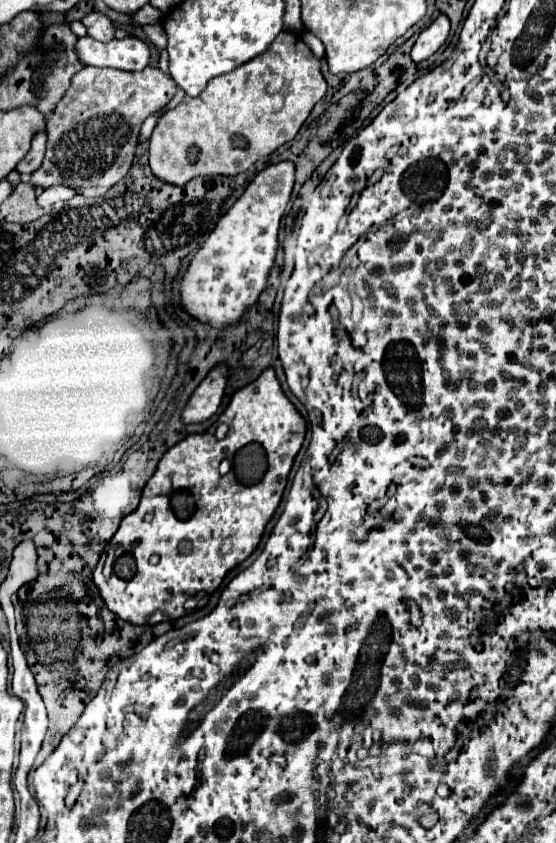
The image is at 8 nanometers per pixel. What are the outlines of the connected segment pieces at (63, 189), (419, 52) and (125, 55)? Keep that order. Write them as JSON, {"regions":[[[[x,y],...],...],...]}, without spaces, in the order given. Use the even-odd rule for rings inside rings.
{"regions":[[[[50,186],[50,188],[46,188],[46,190],[38,196],[38,204],[48,210],[54,202],[68,202],[74,194],[76,194],[76,192],[74,192],[72,188],[68,188],[68,186]]],[[[440,14],[424,32],[420,32],[420,36],[410,52],[412,60],[422,62],[422,60],[430,58],[446,42],[448,32],[450,32],[450,20],[446,14]]],[[[84,36],[76,42],[76,54],[80,62],[88,66],[110,66],[132,72],[146,68],[150,60],[148,44],[134,36],[126,36],[122,40],[112,40],[106,44],[92,40],[90,36]]]]}

